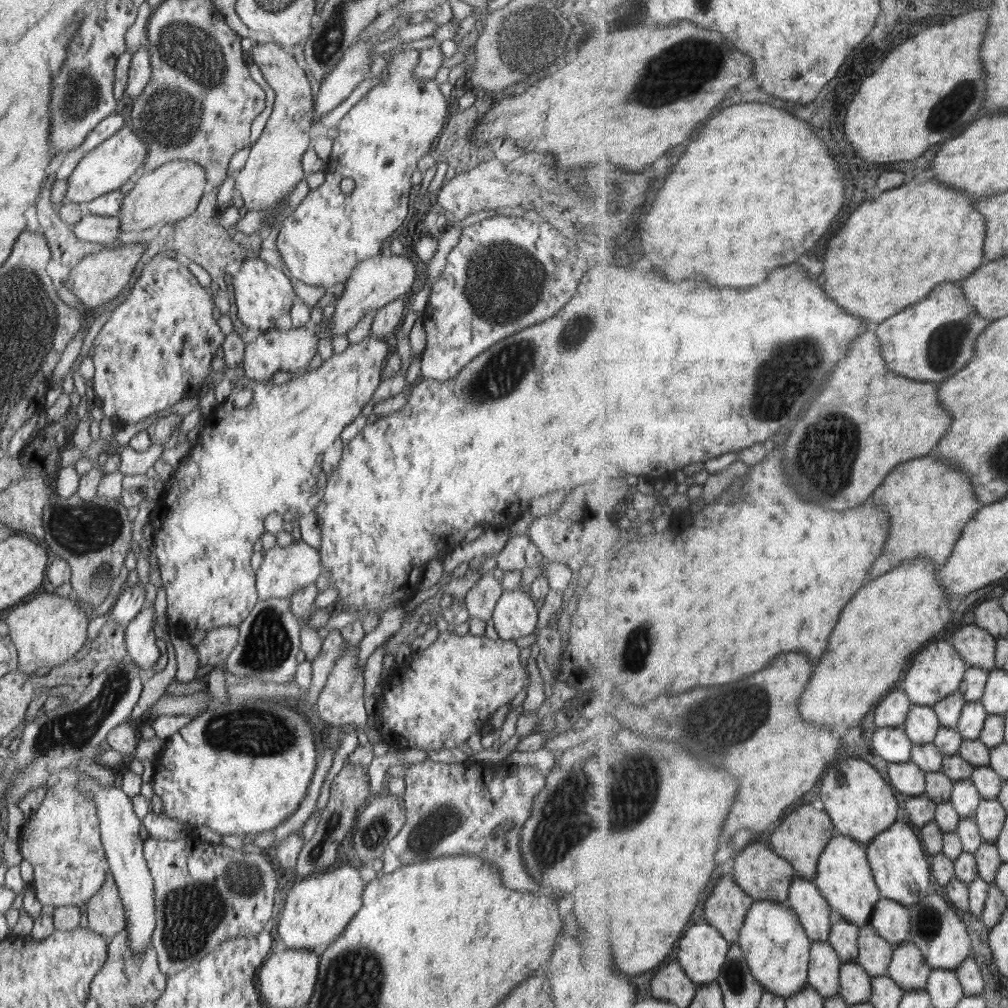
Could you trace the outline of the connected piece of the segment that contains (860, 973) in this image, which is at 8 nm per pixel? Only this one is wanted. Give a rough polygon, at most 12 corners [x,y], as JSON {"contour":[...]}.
{"contour":[[860,962],[845,963],[842,994],[870,1002],[873,978]]}

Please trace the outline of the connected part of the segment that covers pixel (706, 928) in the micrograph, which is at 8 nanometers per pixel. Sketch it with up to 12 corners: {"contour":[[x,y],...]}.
{"contour":[[698,924],[677,958],[701,985],[718,982],[733,942]]}

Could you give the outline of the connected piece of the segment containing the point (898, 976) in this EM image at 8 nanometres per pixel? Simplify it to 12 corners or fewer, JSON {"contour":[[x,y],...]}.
{"contour":[[914,942],[897,945],[889,975],[927,990],[936,967]]}

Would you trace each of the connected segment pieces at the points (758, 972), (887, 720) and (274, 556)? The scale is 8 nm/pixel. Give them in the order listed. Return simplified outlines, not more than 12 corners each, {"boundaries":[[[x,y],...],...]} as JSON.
{"boundaries":[[[757,900],[739,941],[767,990],[807,989],[815,940],[797,910]],[[893,691],[877,708],[876,724],[904,727],[915,709],[906,691]],[[300,540],[264,550],[259,600],[290,599],[320,576],[319,549]]]}

